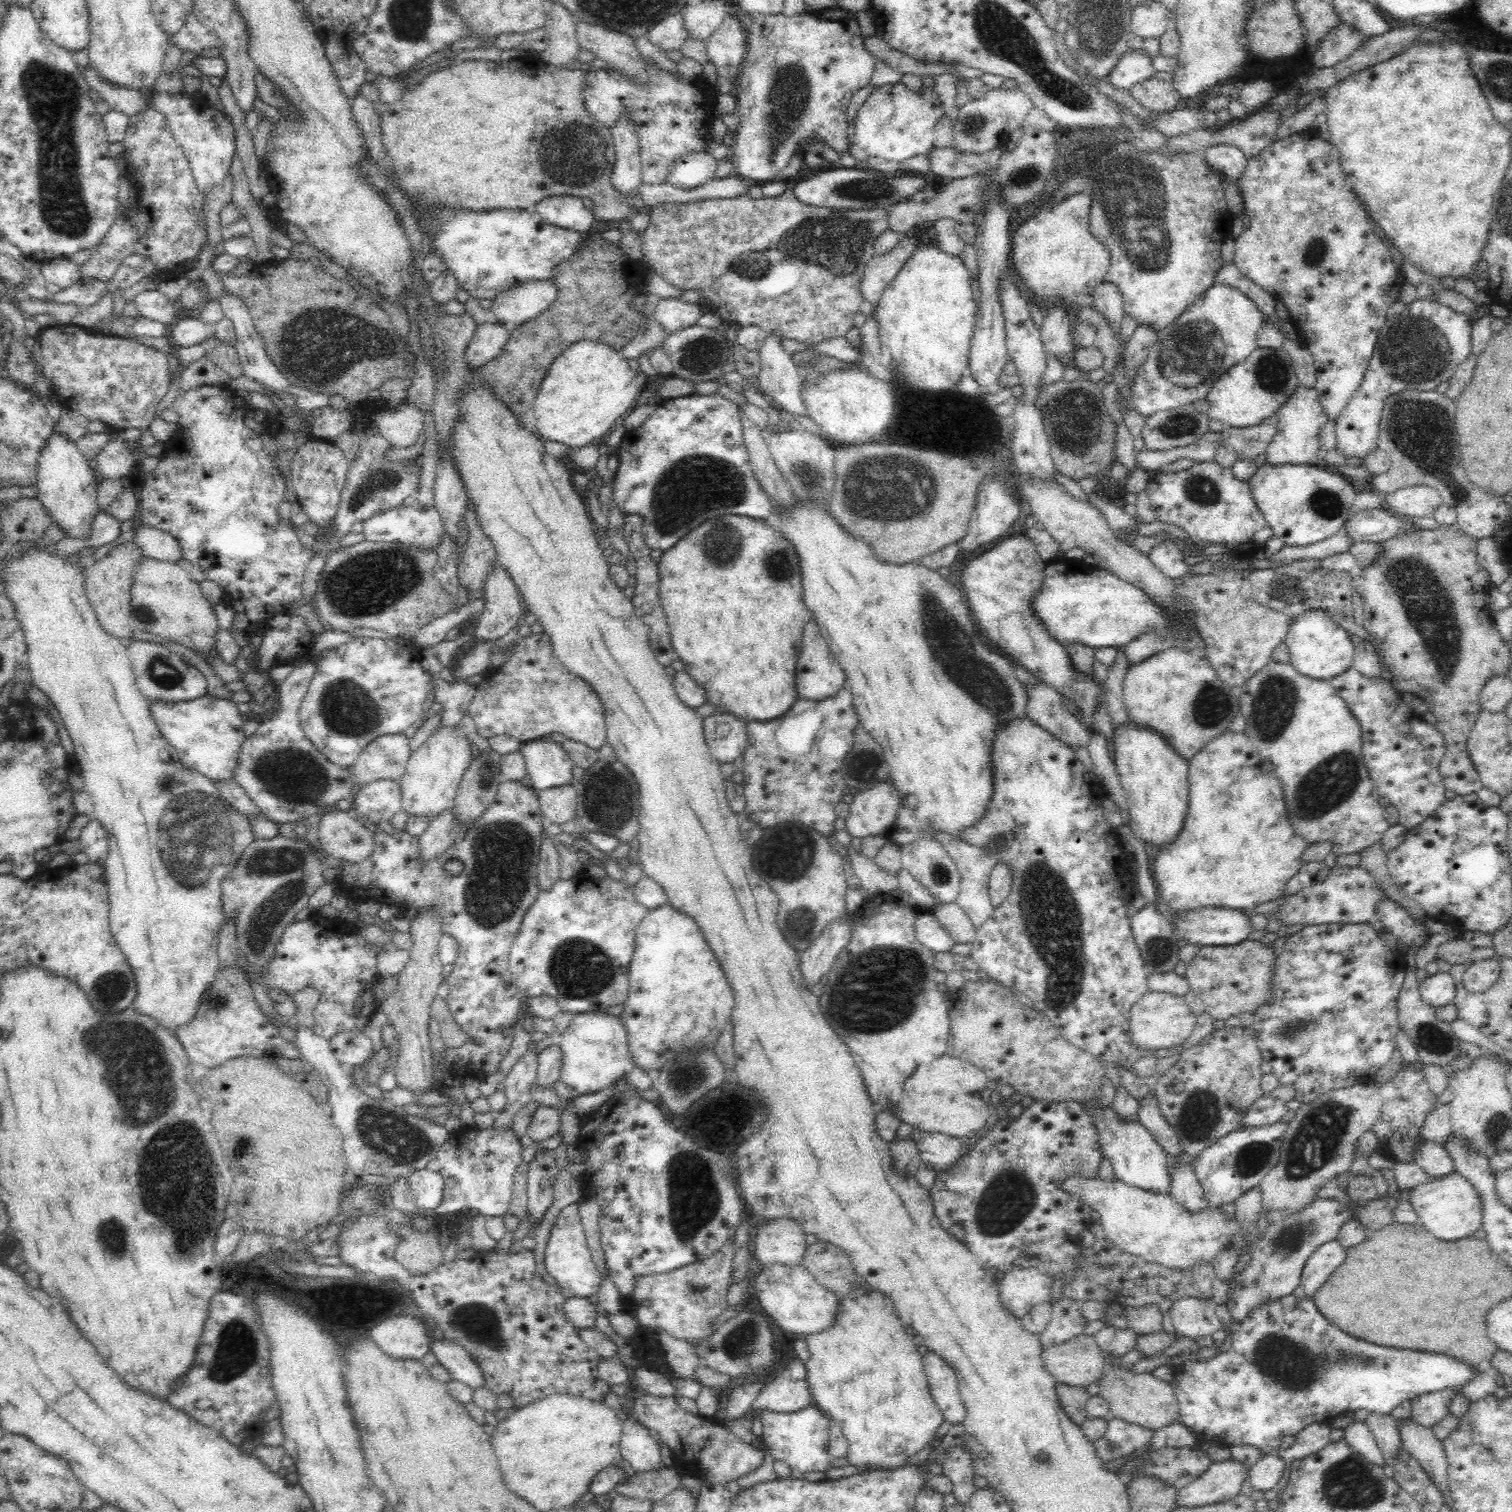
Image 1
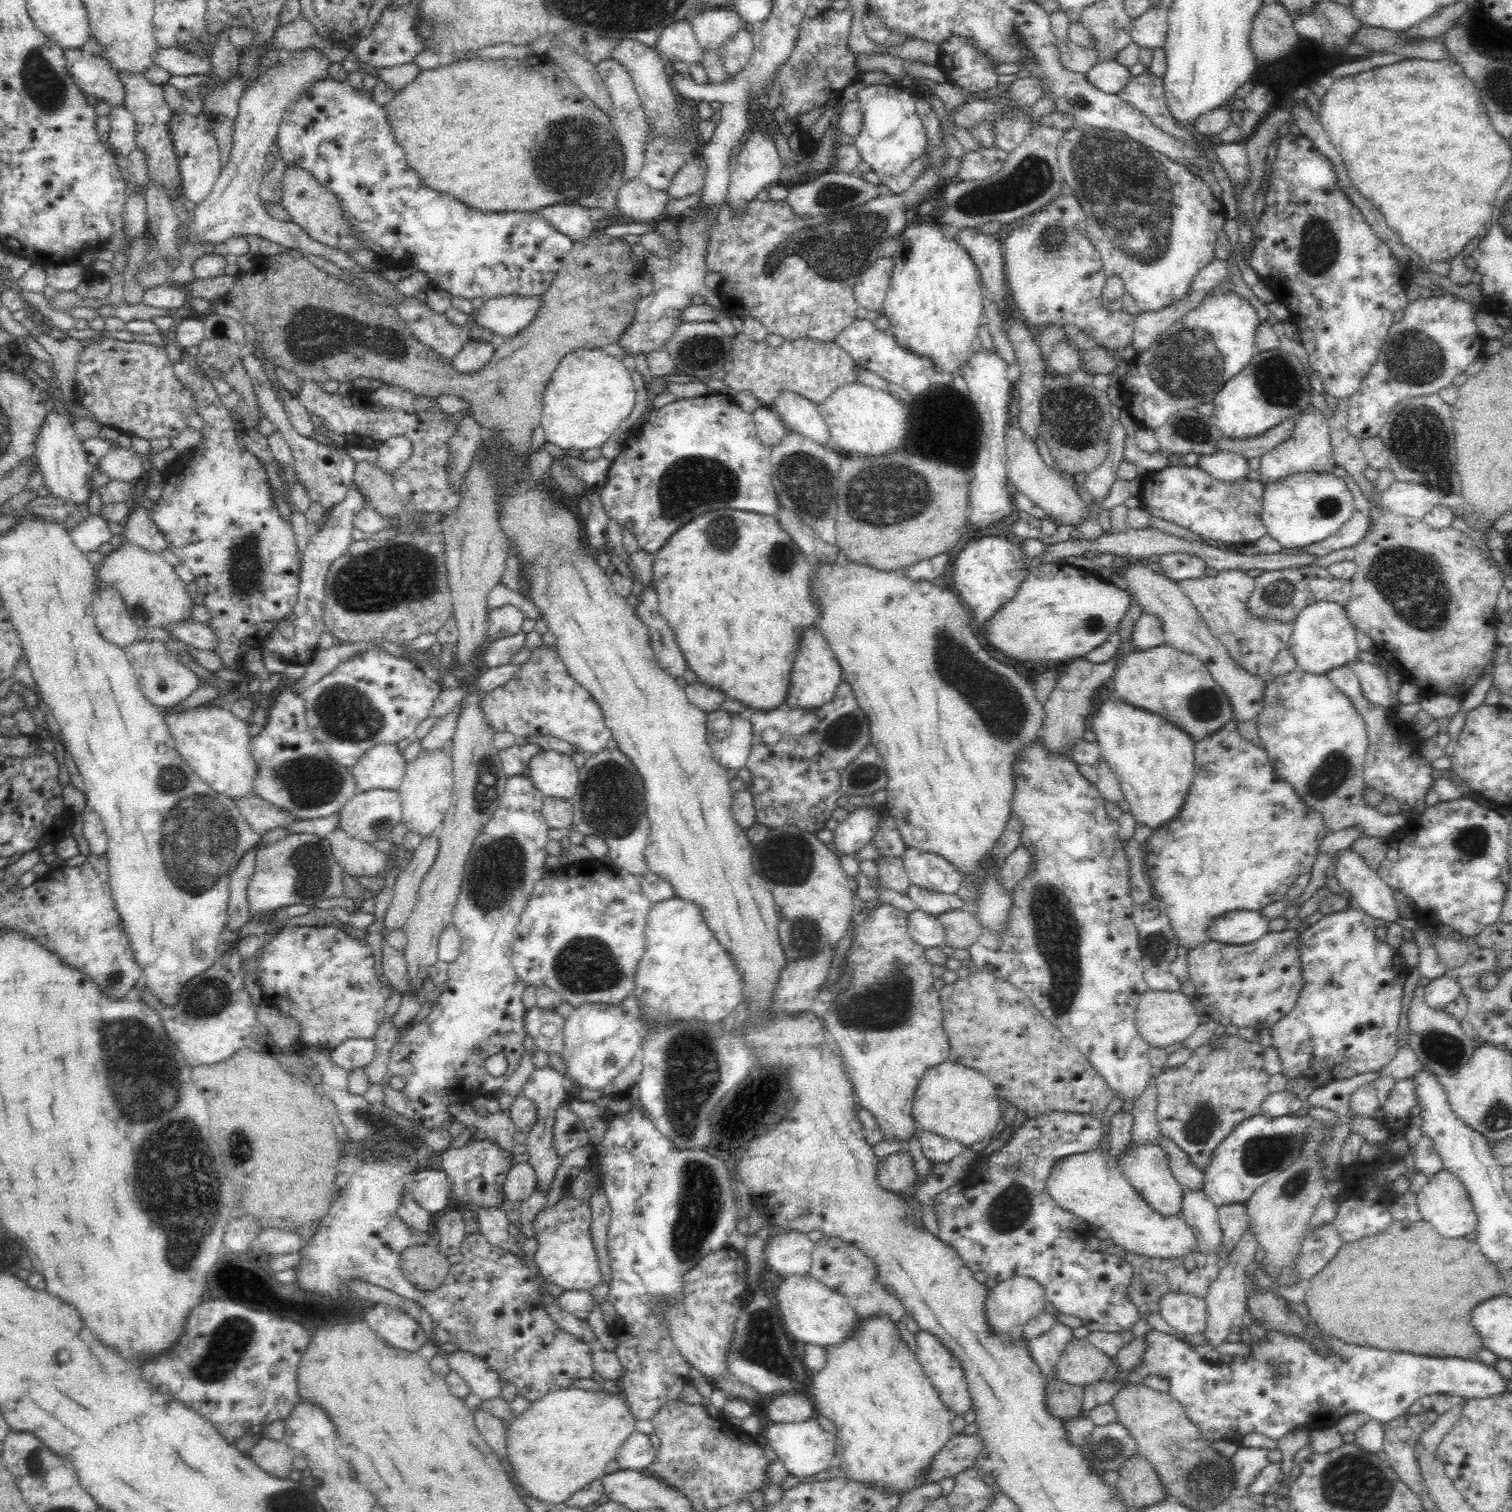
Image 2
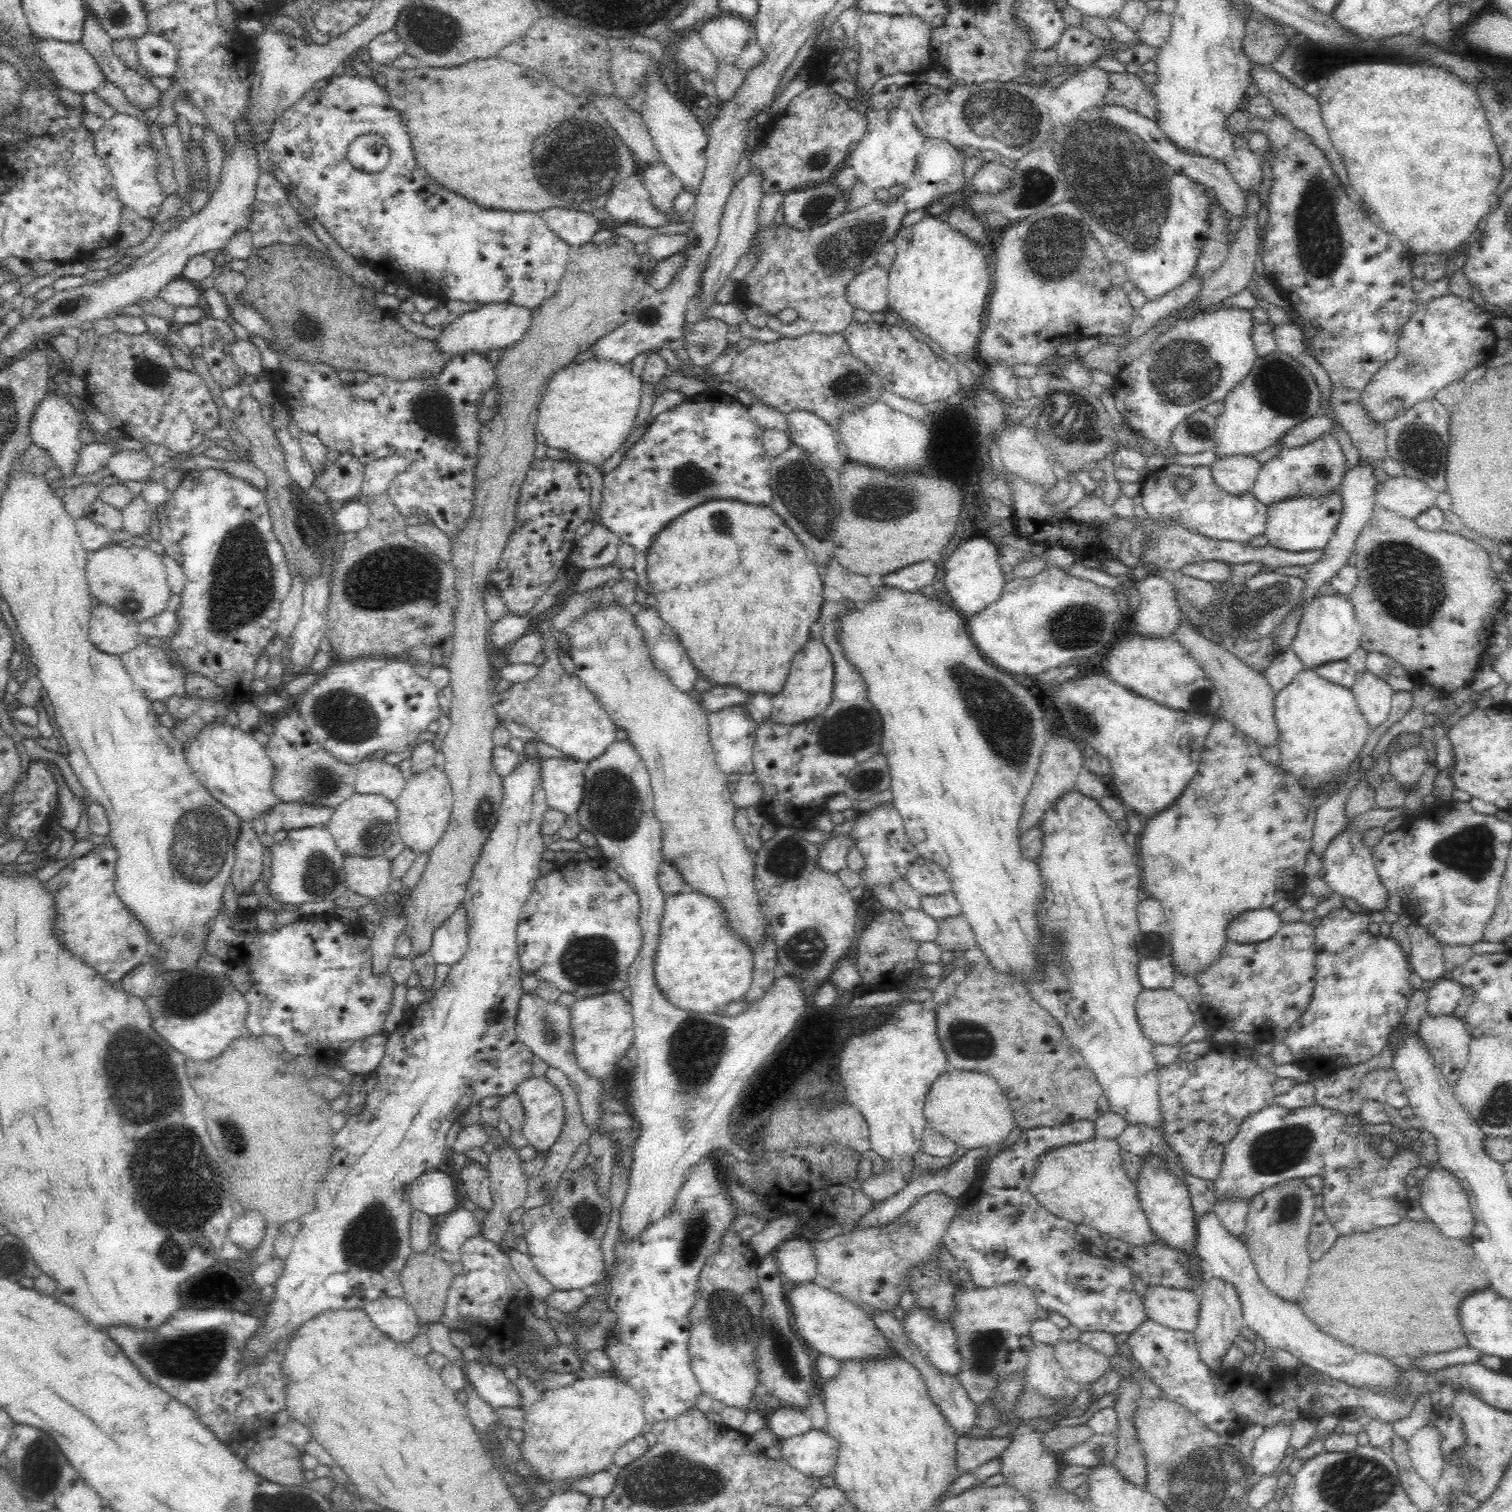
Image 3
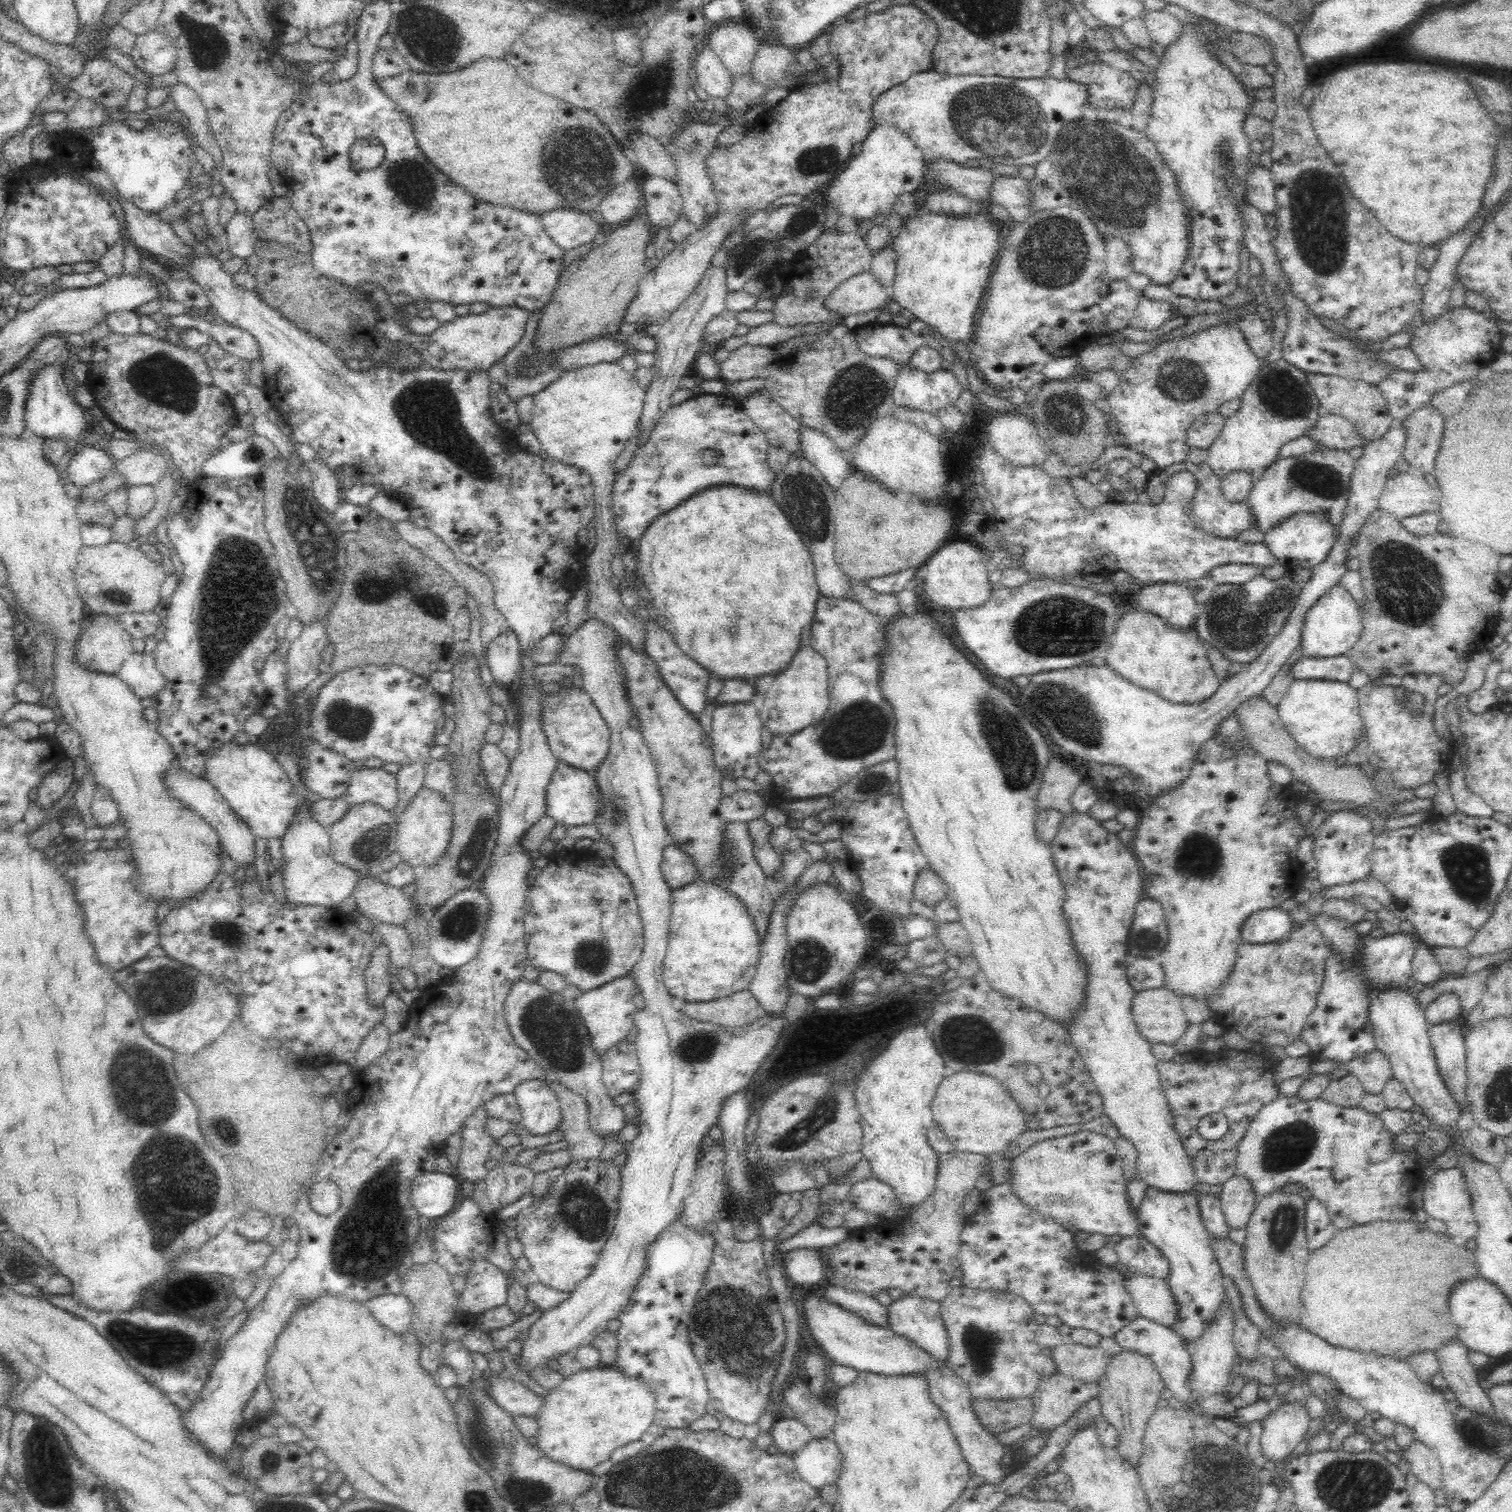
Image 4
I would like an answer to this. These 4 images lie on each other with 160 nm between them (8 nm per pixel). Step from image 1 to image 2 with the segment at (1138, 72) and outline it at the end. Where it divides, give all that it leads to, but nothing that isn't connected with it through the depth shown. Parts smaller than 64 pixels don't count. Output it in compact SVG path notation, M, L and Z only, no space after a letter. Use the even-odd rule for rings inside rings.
M1116 61L1095 62L1088 72L1084 72L1084 77L1096 89L1100 89L1106 94L1117 94L1122 90L1130 78L1128 67Z

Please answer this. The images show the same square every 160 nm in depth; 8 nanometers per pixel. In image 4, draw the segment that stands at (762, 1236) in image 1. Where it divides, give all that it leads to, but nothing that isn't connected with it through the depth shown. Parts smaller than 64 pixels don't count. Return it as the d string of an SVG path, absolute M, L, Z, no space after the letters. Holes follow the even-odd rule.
M799 1248L783 1254L783 1274L798 1284L820 1284L825 1278L825 1263L817 1249Z

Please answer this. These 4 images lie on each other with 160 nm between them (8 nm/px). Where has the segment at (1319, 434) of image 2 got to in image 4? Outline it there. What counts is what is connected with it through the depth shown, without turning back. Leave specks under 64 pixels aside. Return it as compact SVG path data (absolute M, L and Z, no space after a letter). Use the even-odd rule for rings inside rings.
M1322 447L1316 452L1296 456L1296 458L1278 458L1274 464L1264 469L1262 475L1253 482L1252 490L1245 501L1252 515L1252 525L1265 534L1287 518L1300 513L1312 513L1328 517L1332 531L1338 538L1339 528L1347 508L1355 460L1348 451Z

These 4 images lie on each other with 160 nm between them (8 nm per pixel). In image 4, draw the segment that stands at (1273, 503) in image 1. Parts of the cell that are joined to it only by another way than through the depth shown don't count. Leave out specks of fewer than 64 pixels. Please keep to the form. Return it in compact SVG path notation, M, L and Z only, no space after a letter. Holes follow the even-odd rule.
M1300 513L1271 528L1265 534L1264 543L1270 549L1276 562L1283 563L1288 569L1309 568L1314 570L1327 559L1335 539L1336 535L1332 531L1332 523L1328 521L1328 517Z

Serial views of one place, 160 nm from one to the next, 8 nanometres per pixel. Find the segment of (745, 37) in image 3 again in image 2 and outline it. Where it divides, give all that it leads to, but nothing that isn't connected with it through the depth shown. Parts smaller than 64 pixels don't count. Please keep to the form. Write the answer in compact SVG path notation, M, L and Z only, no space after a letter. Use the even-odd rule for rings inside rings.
M730 6L716 8L716 9L703 9L696 10L689 18L693 31L695 32L697 41L700 43L700 46L706 51L714 51L718 53L721 51L723 44L734 35L737 35L737 32L740 29L748 27L740 18L735 11L732 10Z

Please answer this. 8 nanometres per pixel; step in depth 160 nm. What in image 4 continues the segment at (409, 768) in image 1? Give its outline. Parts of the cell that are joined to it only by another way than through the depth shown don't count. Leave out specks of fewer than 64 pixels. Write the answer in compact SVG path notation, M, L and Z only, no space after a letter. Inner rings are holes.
M422 787L411 800L411 803L399 814L397 820L397 852L401 861L410 867L430 867L448 854L452 840L453 810L440 793Z

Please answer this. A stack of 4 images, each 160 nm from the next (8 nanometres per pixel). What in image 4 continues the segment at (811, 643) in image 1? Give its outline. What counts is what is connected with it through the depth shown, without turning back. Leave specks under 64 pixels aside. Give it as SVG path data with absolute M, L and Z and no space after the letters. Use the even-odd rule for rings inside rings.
M806 645L776 674L772 686L764 694L764 708L759 717L772 736L798 733L799 730L818 722L829 707L829 674L827 662L820 653Z

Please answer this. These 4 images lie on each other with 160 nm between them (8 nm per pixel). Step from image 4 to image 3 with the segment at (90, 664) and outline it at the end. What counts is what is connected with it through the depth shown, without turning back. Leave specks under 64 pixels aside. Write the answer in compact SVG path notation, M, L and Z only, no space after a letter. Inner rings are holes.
M104 604L91 608L88 639L96 649L122 656L136 645L136 626L116 609Z

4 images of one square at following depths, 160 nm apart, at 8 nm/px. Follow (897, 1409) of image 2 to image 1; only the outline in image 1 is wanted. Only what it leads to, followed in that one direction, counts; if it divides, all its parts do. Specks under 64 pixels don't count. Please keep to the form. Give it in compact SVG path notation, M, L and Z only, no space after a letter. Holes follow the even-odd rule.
M868 1284L864 1285L866 1285L867 1289L860 1300L856 1300L855 1302L855 1300L840 1299L840 1312L837 1314L836 1324L834 1324L832 1328L828 1328L828 1330L824 1330L824 1332L820 1332L820 1334L808 1334L808 1336L804 1336L803 1340L806 1341L808 1351L810 1351L810 1360L808 1360L807 1366L807 1384L812 1393L813 1404L840 1424L842 1433L846 1436L848 1442L848 1451L845 1456L848 1460L848 1464L856 1468L863 1466L866 1470L876 1469L891 1471L904 1466L911 1456L928 1448L937 1436L938 1428L940 1428L940 1425L944 1421L944 1415L938 1408L934 1398L932 1398L928 1380L923 1370L922 1355L917 1352L917 1347L913 1344L912 1336L908 1335L904 1325L899 1320L894 1302L884 1293L873 1289L868 1286Z

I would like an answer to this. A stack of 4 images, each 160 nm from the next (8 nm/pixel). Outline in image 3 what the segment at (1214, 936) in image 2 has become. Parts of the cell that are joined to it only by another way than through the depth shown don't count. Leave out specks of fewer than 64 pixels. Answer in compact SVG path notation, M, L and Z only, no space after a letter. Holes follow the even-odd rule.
M1273 908L1246 911L1227 926L1227 937L1232 942L1262 942L1278 933L1283 924L1280 912Z

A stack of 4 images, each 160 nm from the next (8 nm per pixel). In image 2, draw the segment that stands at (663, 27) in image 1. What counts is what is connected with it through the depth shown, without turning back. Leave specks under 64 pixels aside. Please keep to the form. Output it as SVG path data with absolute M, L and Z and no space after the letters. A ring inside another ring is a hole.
M682 19L662 30L654 48L667 62L687 62L689 65L700 65L705 49L697 41L691 21Z

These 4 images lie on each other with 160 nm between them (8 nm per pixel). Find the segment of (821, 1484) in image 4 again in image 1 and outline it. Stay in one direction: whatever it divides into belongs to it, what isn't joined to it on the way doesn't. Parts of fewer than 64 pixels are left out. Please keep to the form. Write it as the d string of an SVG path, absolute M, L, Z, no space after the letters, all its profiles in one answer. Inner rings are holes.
M814 1404L795 1413L761 1411L758 1417L763 1424L764 1442L768 1445L774 1460L788 1464L791 1470L804 1472L825 1472L831 1458L827 1454L829 1444L829 1416Z

